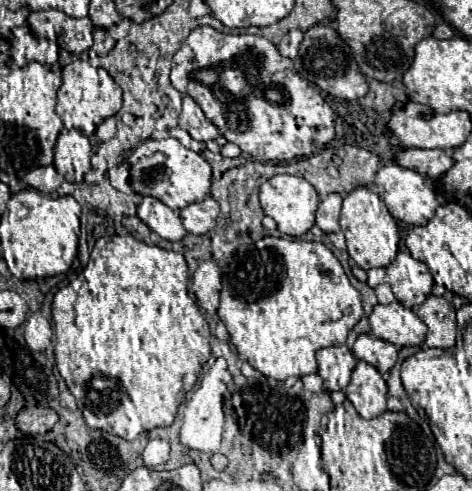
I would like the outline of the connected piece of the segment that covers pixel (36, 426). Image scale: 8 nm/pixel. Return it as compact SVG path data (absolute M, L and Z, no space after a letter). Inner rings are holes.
M22 408L16 416L16 428L24 434L46 434L58 422L58 414L52 408Z

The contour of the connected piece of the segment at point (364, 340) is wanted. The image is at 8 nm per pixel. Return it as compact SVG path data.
M370 334L358 336L358 340L354 342L354 348L352 348L352 354L358 360L372 364L380 374L388 372L398 358L398 350L394 344L380 340L376 336L370 336Z

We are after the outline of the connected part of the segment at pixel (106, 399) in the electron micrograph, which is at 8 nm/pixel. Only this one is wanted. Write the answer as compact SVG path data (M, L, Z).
M104 236L96 242L94 250L90 253L90 259L86 267L79 276L68 284L66 288L58 290L52 302L52 320L54 320L54 334L56 334L56 346L54 346L54 356L56 356L56 366L60 376L64 378L66 386L78 400L78 408L82 410L82 416L90 428L98 428L110 434L116 434L124 440L134 440L140 432L152 430L158 426L170 426L174 422L174 416L178 412L178 406L184 398L184 394L194 386L198 380L198 374L206 360L210 358L210 328L204 316L198 310L196 300L188 292L188 264L182 254L164 250L158 246L148 246L136 238L128 236Z

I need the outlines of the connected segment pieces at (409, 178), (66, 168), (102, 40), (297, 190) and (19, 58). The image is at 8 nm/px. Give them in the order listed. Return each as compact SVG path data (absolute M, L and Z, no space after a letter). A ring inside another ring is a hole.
M386 164L382 166L378 172L376 172L376 192L378 196L384 200L384 204L388 206L390 214L396 218L396 220L402 220L406 224L412 224L412 226L422 226L424 222L428 222L438 206L438 200L436 200L436 192L434 188L430 188L424 180L422 174L418 174L416 170L410 170L410 168L402 168L398 164Z
M62 130L54 146L54 168L68 182L82 182L84 174L90 170L92 146L82 130Z
M94 28L94 46L92 46L92 50L94 50L98 56L108 54L108 52L114 48L114 44L116 44L116 40L108 34L108 30L104 30L104 28Z
M276 174L270 180L266 180L260 190L260 206L266 216L274 218L278 224L278 230L288 236L304 236L312 226L314 226L314 214L320 204L320 196L316 194L314 186L304 180L302 176L294 174Z
M28 24L14 28L12 60L16 66L26 66L28 62L53 65L59 58L59 51L57 42L38 38Z

